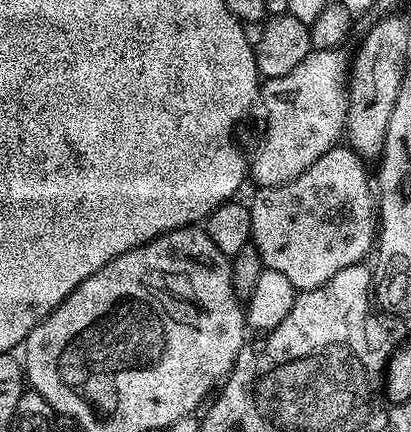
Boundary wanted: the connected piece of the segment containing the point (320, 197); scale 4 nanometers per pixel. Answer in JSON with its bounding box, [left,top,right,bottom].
[249,146,377,290]

